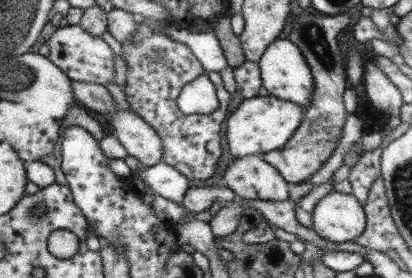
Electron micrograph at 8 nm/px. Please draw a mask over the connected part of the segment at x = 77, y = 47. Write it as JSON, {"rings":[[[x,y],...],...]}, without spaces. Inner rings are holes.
{"rings":[[[68,25],[58,28],[49,41],[50,53],[48,59],[52,60],[73,81],[86,81],[86,83],[100,83],[106,86],[114,81],[114,52],[101,37],[90,35],[80,25]]]}

